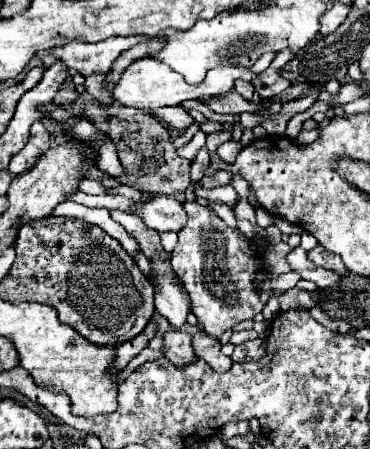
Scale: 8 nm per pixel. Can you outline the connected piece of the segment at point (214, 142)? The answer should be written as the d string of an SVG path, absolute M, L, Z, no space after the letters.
M214 132L206 138L206 148L210 155L214 155L217 152L218 147L226 141L231 141L231 132Z

